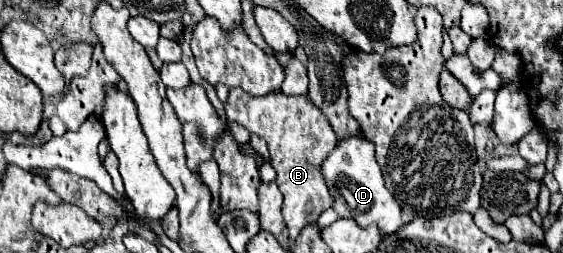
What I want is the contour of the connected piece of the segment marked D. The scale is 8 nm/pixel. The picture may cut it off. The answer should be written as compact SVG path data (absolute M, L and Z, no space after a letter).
M350 135L340 139L334 151L330 151L324 159L322 175L330 195L334 197L334 211L340 217L354 219L360 227L376 223L384 233L396 233L396 229L404 225L400 217L400 205L396 203L392 193L388 193L380 165L374 159L374 145L366 137Z

